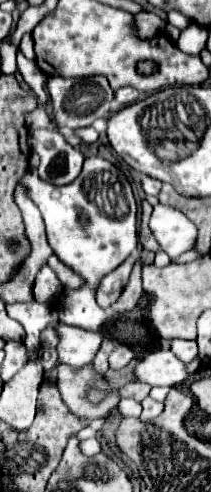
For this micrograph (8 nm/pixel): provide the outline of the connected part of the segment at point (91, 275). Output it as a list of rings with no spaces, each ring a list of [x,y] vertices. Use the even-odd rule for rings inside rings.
[[[87,157],[83,171],[69,185],[55,187],[39,179],[33,165],[27,167],[19,185],[25,187],[27,197],[31,197],[31,201],[39,207],[53,253],[63,265],[73,269],[83,279],[79,289],[63,291],[59,319],[67,325],[97,331],[109,319],[109,315],[95,301],[101,279],[117,269],[137,249],[137,205],[127,177],[103,157]],[[79,211],[87,215],[87,221],[79,219]]]

